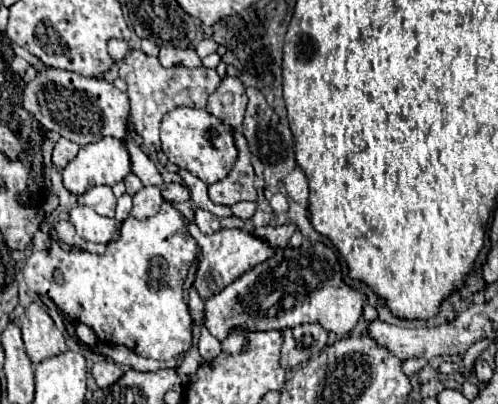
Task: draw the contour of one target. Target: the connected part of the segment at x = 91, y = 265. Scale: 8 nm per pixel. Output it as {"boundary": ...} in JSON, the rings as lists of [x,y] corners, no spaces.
{"boundary":[[[164,202],[158,214],[146,220],[132,216],[124,220],[118,240],[108,242],[104,254],[76,248],[64,250],[50,234],[38,230],[32,238],[32,254],[24,266],[24,280],[30,290],[48,296],[66,316],[90,326],[100,342],[126,346],[142,358],[170,360],[192,346],[192,318],[184,302],[184,280],[196,256],[196,240],[188,234],[182,214],[170,202]]]}

